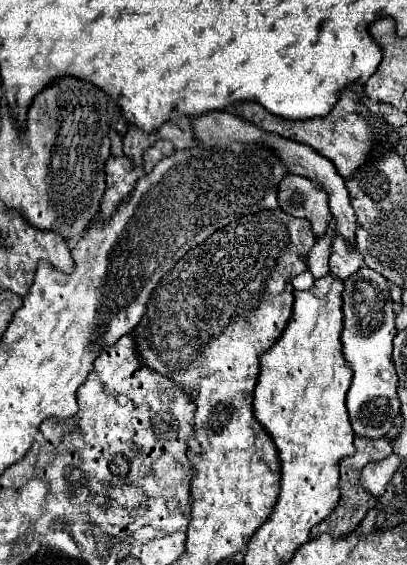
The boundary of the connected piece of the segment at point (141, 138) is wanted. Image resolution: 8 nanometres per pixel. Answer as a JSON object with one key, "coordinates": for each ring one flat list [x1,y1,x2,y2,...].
{"coordinates":[[129,127,127,135,123,137,123,153,131,159,131,163,137,167,143,163,143,153,155,143,155,133,145,133,137,127]]}

